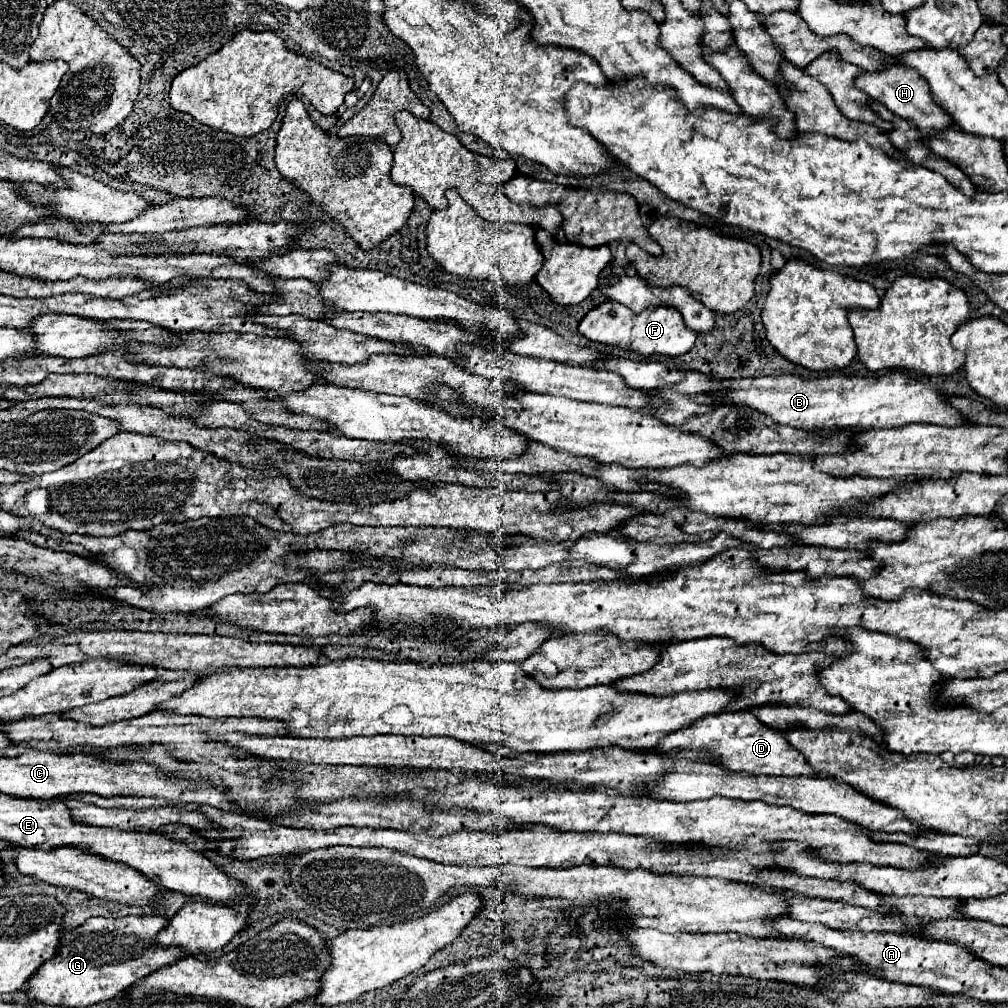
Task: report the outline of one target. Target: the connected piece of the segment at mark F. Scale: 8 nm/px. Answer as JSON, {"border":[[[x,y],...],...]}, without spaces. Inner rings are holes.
{"border":[[[605,300],[603,304],[589,310],[577,326],[577,332],[591,342],[619,346],[627,352],[635,352],[639,356],[663,354],[663,356],[681,356],[689,352],[695,344],[695,332],[685,328],[683,318],[677,310],[665,306],[653,306],[643,310],[641,314],[633,314],[627,306],[617,304],[613,300]]]}

